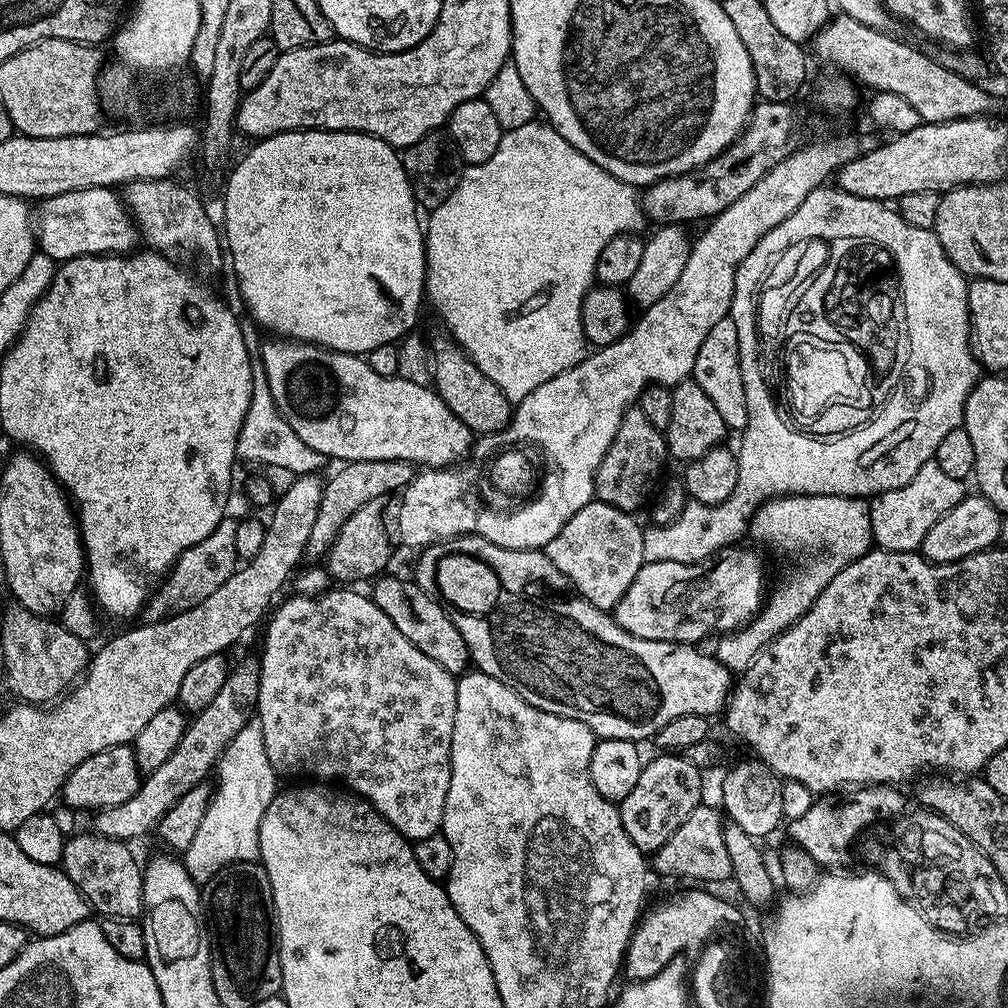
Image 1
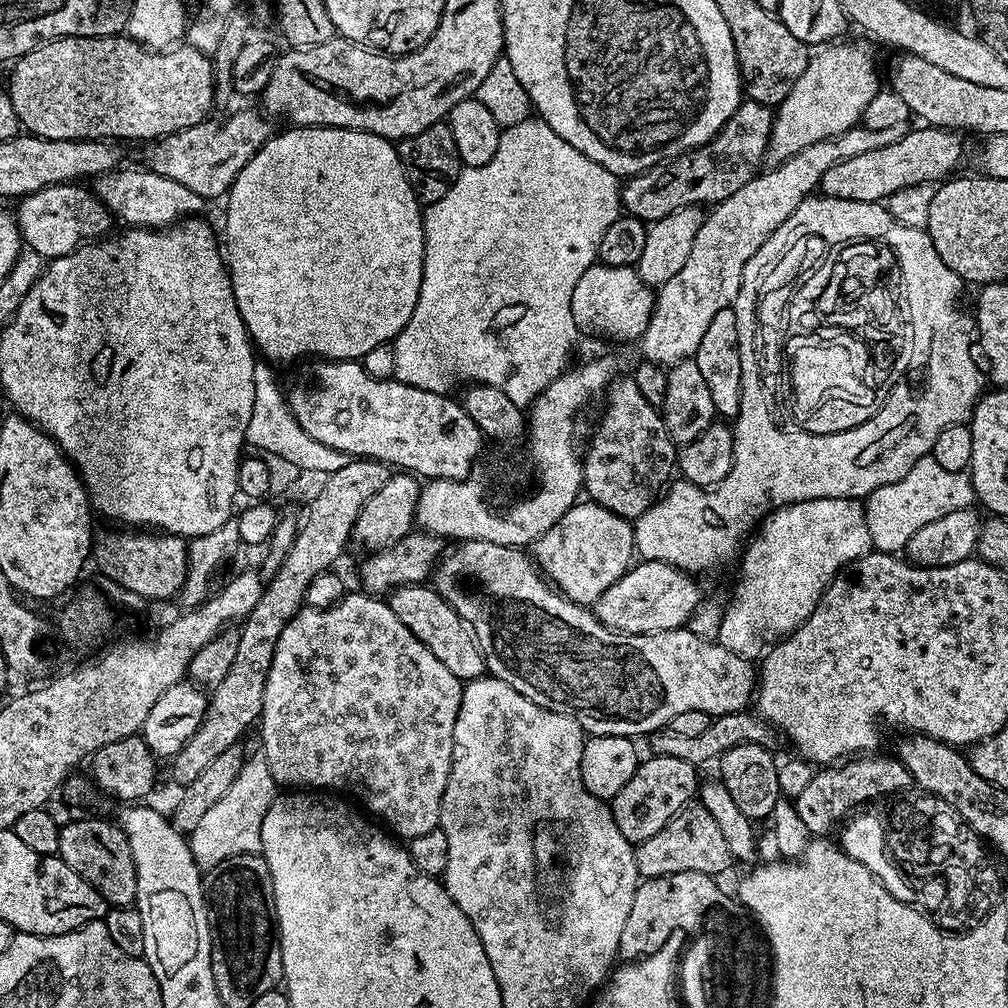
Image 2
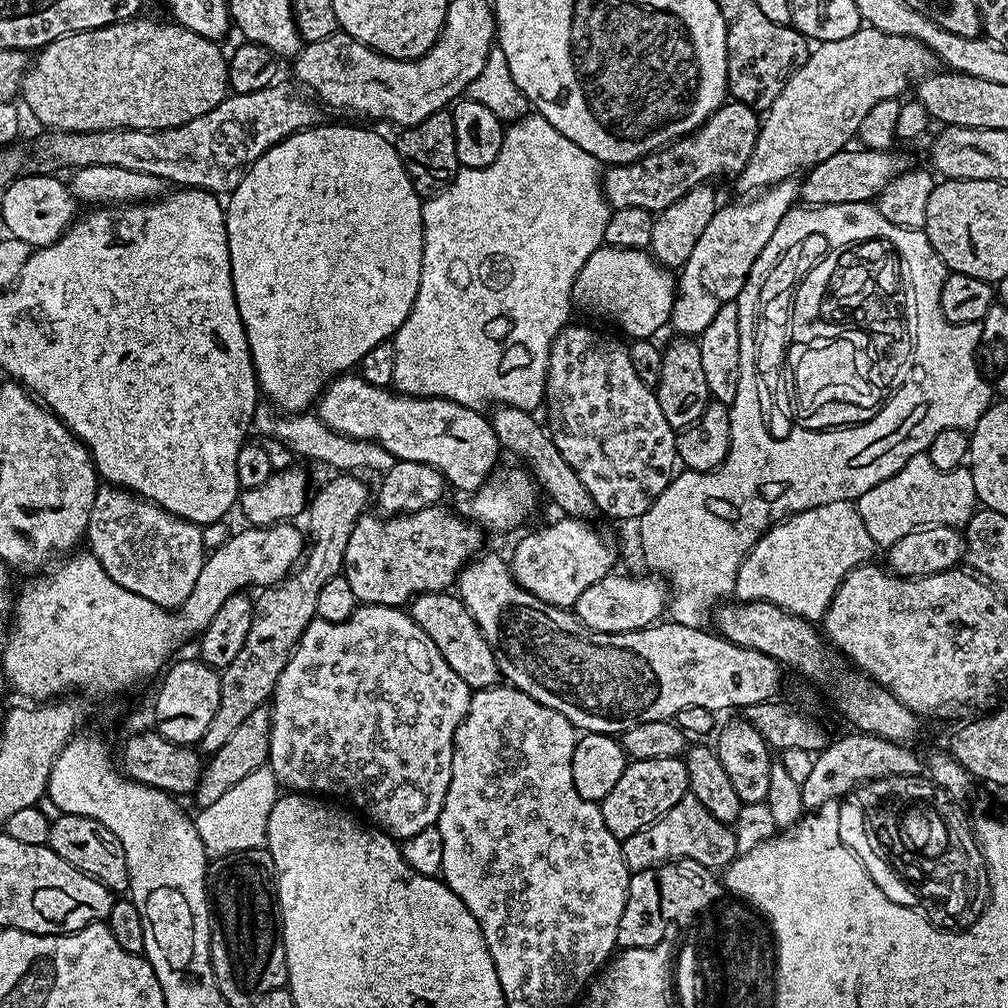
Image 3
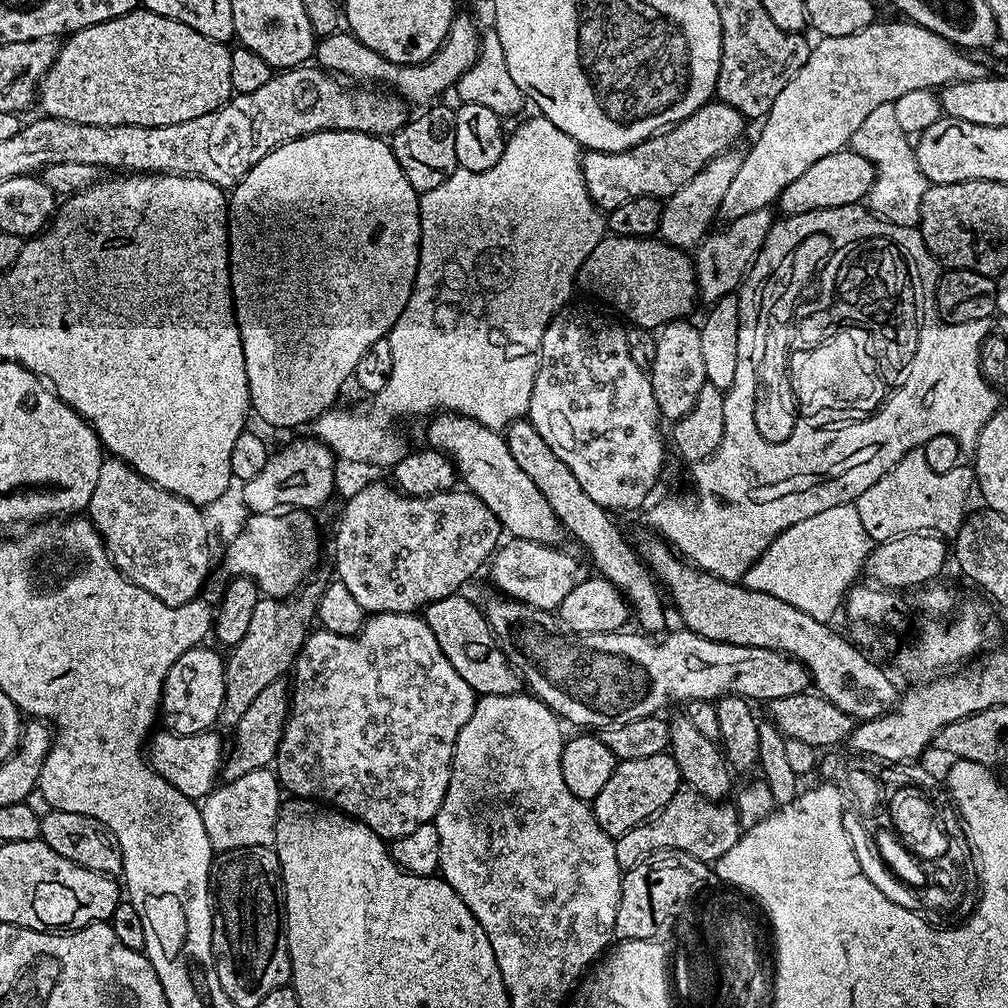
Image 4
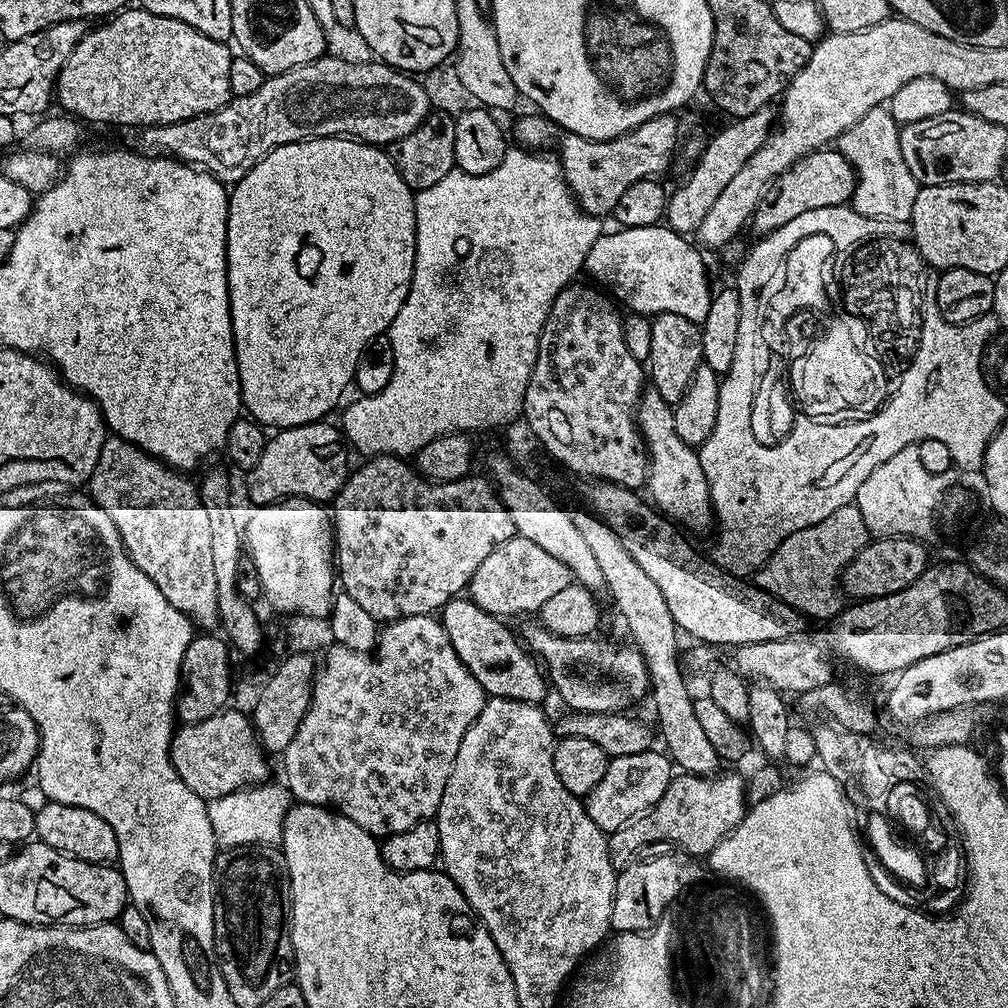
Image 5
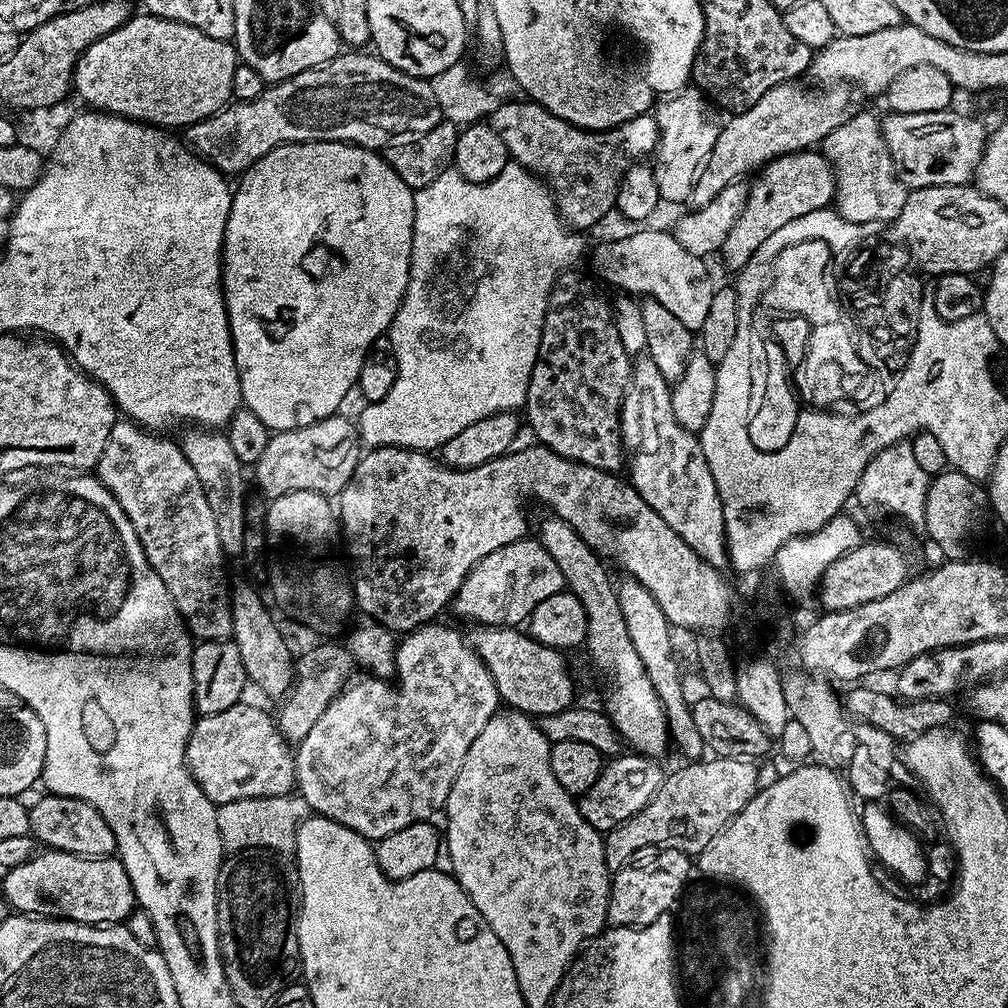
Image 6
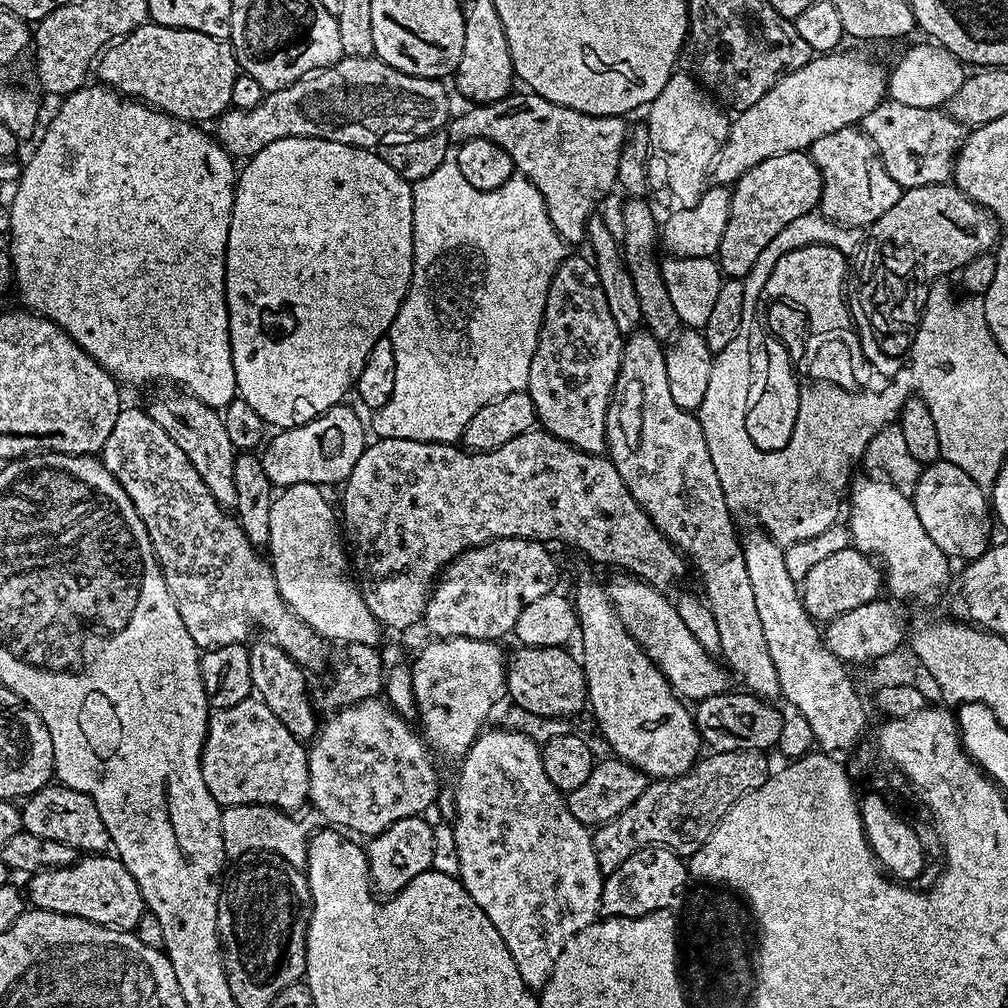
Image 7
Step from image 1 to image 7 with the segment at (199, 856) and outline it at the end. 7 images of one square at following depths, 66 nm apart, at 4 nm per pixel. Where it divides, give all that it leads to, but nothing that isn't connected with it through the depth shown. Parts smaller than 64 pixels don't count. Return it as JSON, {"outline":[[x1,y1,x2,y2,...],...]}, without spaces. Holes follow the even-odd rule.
{"outline":[[239,804,224,808,220,813,222,842,225,857,244,856,247,852,273,852,295,868,303,869,308,862,308,841,314,831,313,825,299,824,295,815,272,808,269,804]]}

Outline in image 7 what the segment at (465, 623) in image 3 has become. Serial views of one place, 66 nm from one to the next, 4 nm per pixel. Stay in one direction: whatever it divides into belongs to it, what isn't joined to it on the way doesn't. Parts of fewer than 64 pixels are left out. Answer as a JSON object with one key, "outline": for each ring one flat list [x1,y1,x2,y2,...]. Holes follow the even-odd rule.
{"outline":[[517,647,517,652,511,653,510,659,506,664,508,674,508,691,511,703,523,710,528,710,533,714,556,716,563,718,573,718,580,711,585,711,588,703,588,687,584,677,583,663,575,655,568,653,567,647,563,648,525,648]]}

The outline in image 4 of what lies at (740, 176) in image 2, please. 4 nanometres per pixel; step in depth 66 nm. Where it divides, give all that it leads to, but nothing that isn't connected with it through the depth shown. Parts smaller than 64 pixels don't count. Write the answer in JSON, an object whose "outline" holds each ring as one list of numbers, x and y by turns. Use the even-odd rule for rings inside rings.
{"outline":[[709,102,703,104,693,116,683,117,679,123,677,128,672,128,669,132,662,133,661,136,649,135,648,139,641,144,626,146,620,152,588,150,583,153,580,173,584,176,584,185,590,198,596,203,596,207,600,209,601,213,613,212,618,206,622,206,622,202,626,202,632,196,649,195,667,198,674,195,683,184,690,182,690,178,694,178,694,174,698,174,698,170,702,170,702,166,706,166,706,162,710,162,720,152,729,151,733,145,731,143,743,134,746,118,729,104]]}

